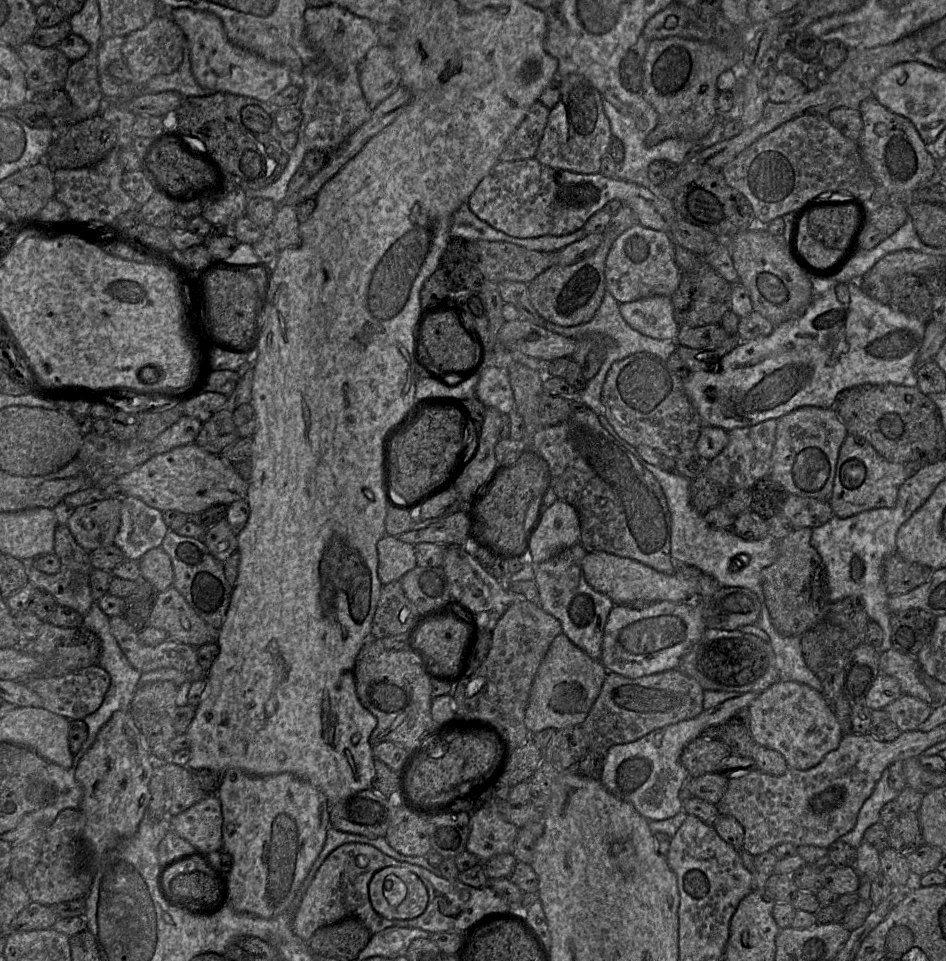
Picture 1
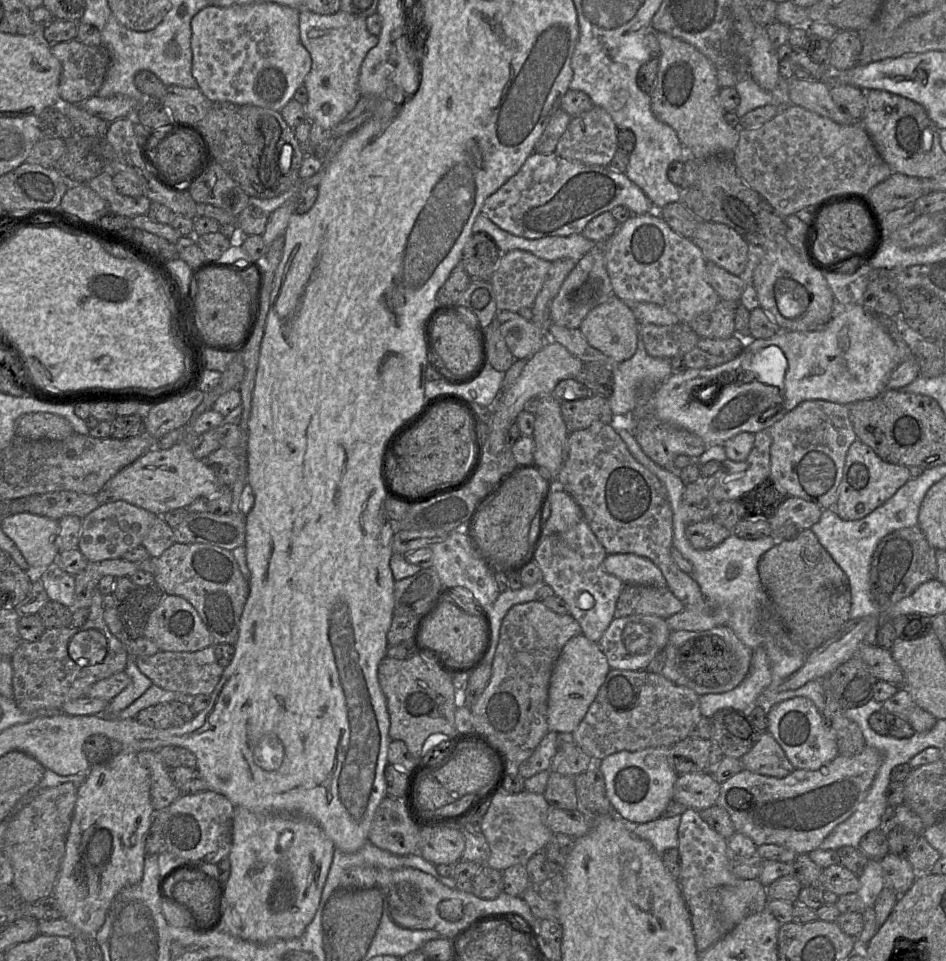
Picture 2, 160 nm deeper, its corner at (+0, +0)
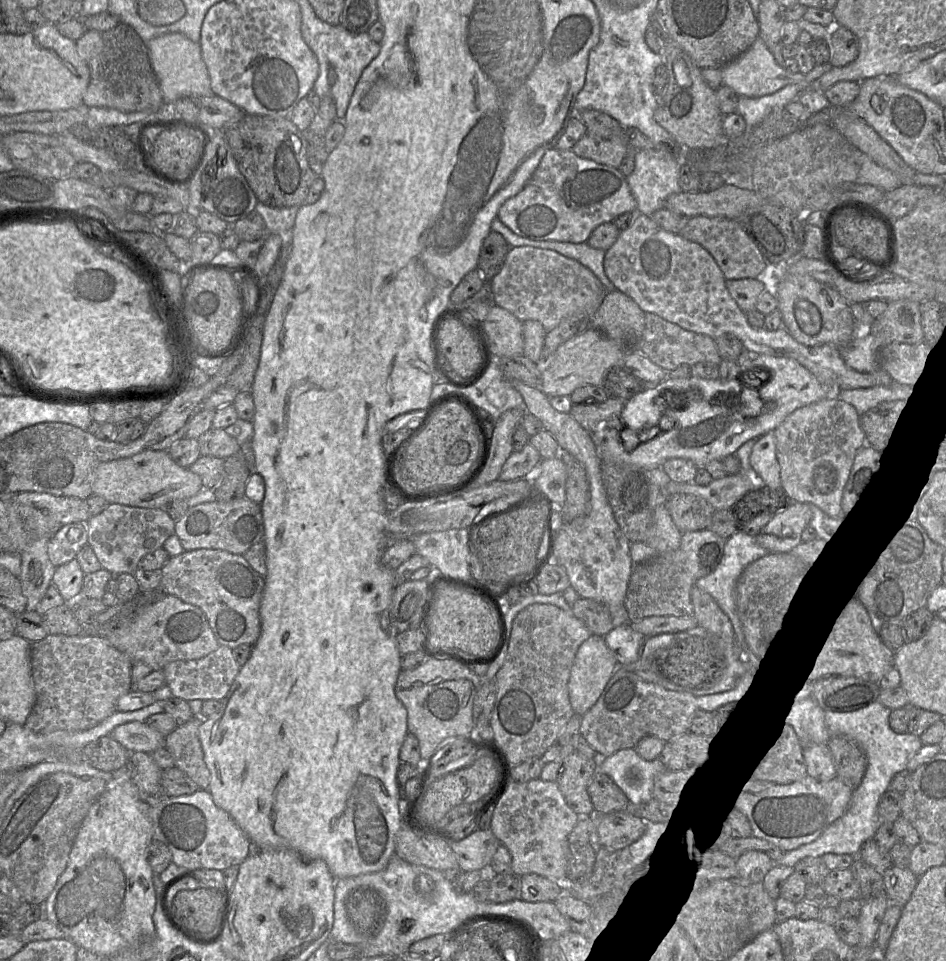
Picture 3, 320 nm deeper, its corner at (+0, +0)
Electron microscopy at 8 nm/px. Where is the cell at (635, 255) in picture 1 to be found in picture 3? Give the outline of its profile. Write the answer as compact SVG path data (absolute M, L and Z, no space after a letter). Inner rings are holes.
M637 213L633 224L620 231L617 241L605 252L604 271L614 287L633 299L643 312L654 313L685 330L707 335L714 340L722 334L730 333L742 342L748 353L793 358L808 369L821 384L834 391L880 385L880 378L876 373L861 373L848 367L840 354L840 348L835 345L806 346L797 342L784 327L775 331L752 327L746 313L729 294L726 279L712 255L700 244L662 229L651 216Z

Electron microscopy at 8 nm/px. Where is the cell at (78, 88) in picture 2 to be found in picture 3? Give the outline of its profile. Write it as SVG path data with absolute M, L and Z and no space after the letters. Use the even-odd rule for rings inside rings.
M119 23L104 32L88 30L76 41L76 47L90 71L83 105L113 108L122 112L157 112L164 103L148 46L131 26Z

